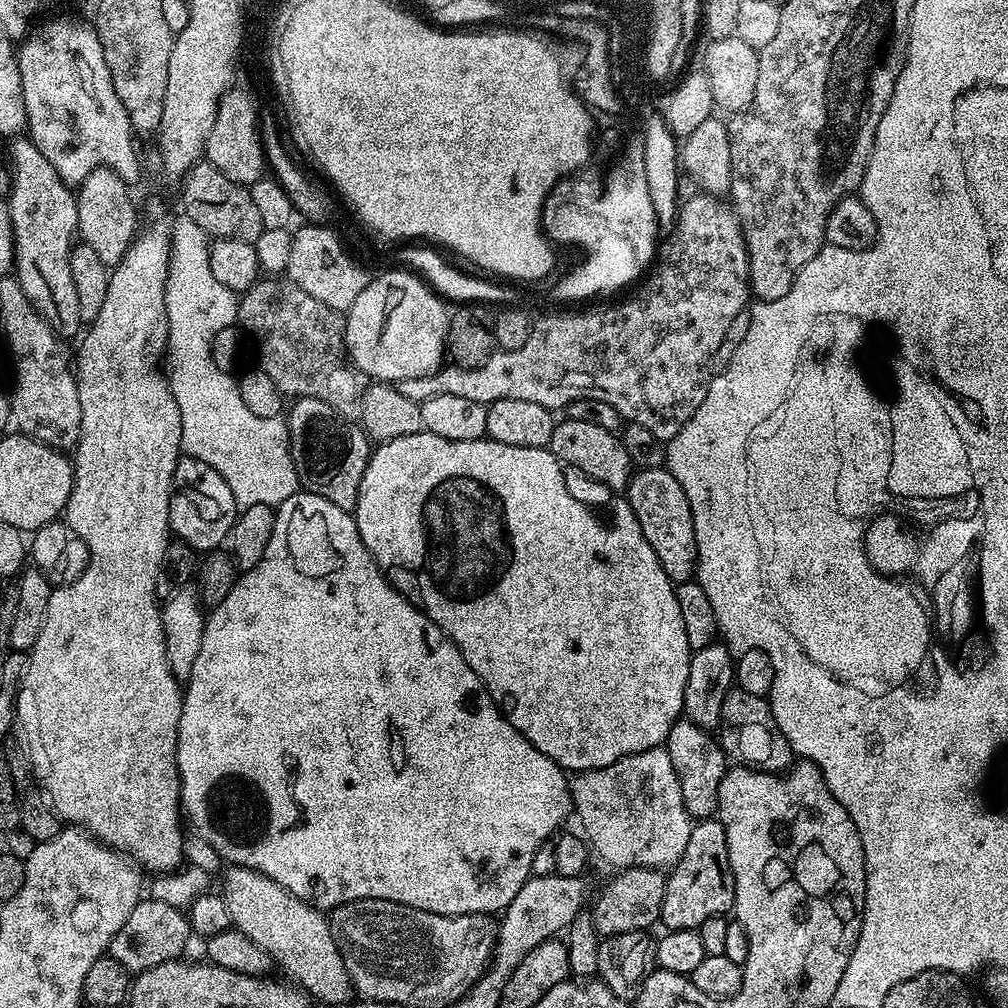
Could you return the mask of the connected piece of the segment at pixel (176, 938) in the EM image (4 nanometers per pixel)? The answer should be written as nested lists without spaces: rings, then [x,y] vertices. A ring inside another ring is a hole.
[[[144,898],[138,906],[134,906],[134,910],[130,910],[130,918],[126,918],[122,930],[118,930],[108,943],[107,955],[116,959],[130,974],[145,972],[162,962],[177,959],[188,944],[188,936],[190,925],[181,909],[153,898]]]

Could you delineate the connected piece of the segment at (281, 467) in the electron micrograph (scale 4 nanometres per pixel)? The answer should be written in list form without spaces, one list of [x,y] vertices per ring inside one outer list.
[[[187,218],[175,221],[172,230],[172,253],[166,278],[168,319],[166,375],[170,390],[174,394],[174,402],[178,402],[178,410],[182,414],[180,450],[183,455],[198,458],[198,462],[206,462],[206,466],[214,466],[214,470],[218,470],[218,474],[226,478],[226,486],[230,486],[230,494],[234,494],[237,509],[267,504],[279,506],[300,488],[300,479],[294,470],[288,445],[288,422],[284,418],[258,418],[258,414],[250,414],[246,402],[242,402],[237,377],[231,372],[218,370],[214,362],[212,357],[214,334],[237,323],[238,296],[226,286],[222,286],[218,278],[214,278],[214,273],[210,270],[209,243],[210,237],[202,230],[202,226]]]

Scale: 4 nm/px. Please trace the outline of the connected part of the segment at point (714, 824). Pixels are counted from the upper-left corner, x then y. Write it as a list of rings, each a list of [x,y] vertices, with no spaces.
[[[719,819],[697,820],[690,830],[686,850],[679,862],[667,873],[660,899],[661,925],[667,931],[698,930],[706,918],[723,916],[733,911],[734,874],[726,850],[726,830]]]

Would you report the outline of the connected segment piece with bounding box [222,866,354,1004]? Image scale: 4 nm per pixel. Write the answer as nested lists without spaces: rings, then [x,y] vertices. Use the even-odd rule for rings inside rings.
[[[233,866],[224,876],[222,895],[226,902],[226,910],[230,910],[232,927],[238,929],[250,942],[258,942],[266,954],[270,954],[273,965],[281,968],[299,987],[308,993],[313,1001],[321,1000],[324,1004],[344,1004],[354,996],[352,979],[342,962],[342,954],[332,937],[332,925],[329,917],[321,909],[312,907],[305,900],[299,900],[282,886],[278,886],[266,875],[255,872],[252,868]]]

